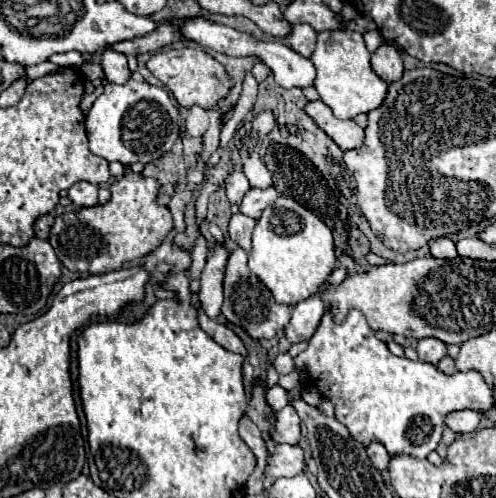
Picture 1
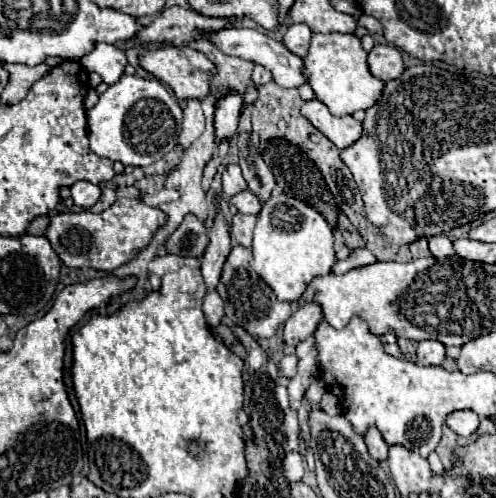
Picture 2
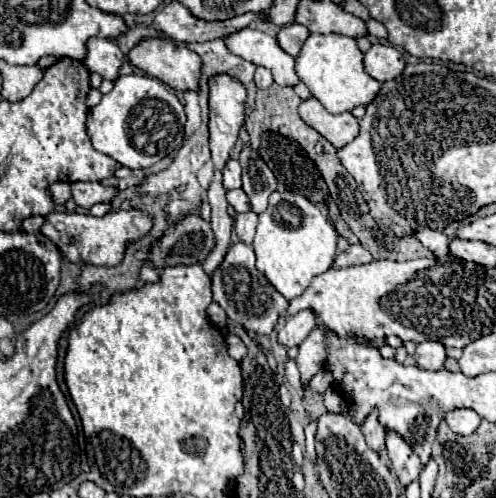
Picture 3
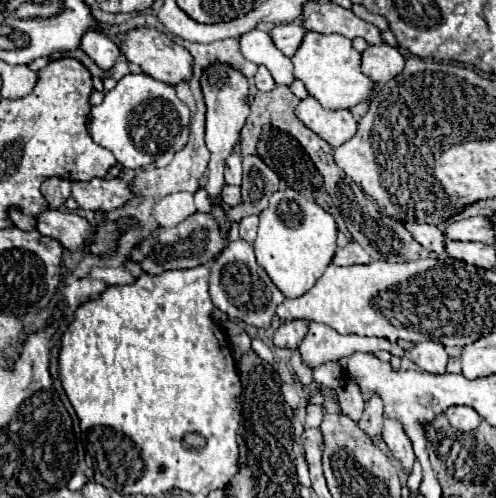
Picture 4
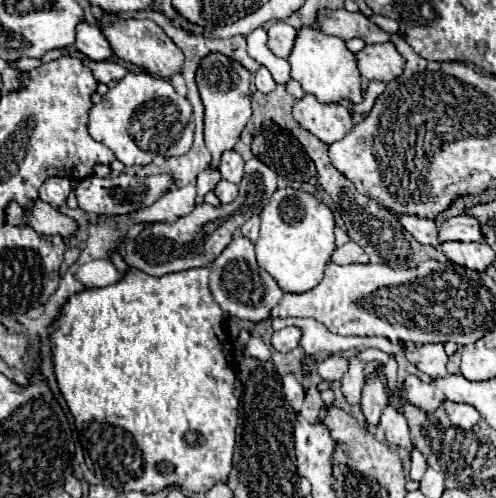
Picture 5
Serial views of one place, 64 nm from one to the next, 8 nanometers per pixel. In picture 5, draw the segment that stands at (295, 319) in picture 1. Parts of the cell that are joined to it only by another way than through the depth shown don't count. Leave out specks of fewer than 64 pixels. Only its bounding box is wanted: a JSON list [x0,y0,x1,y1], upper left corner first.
[272,326,302,352]

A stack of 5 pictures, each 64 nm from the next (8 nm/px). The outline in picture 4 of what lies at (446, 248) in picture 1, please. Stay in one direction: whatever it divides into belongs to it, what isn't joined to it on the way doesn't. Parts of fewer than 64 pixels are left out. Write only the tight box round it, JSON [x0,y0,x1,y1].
[404,224,446,258]

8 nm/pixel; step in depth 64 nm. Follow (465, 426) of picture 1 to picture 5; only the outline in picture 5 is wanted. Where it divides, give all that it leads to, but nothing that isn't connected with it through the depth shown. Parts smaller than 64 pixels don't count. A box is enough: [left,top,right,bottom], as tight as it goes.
[444,404,480,430]

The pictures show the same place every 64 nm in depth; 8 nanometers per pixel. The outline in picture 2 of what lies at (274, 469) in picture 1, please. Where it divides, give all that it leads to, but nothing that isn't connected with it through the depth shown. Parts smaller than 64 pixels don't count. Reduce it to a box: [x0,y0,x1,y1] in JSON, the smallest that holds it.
[282,452,304,482]

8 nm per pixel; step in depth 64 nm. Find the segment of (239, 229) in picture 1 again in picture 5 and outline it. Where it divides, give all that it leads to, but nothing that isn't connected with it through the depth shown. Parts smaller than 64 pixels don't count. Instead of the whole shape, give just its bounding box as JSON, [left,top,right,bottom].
[242,216,260,242]

